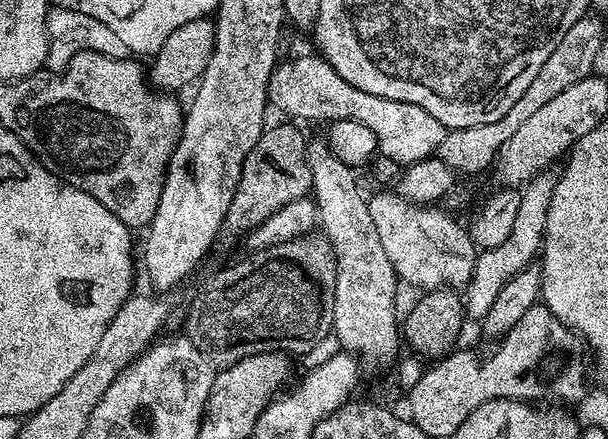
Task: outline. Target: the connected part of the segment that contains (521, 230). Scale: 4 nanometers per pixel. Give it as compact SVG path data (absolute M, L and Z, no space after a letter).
M545 170L523 185L519 189L518 214L514 217L514 227L510 229L506 242L502 242L502 246L483 249L477 255L474 274L466 286L466 295L463 297L465 313L471 319L473 316L476 322L483 321L490 306L494 306L494 298L498 298L502 286L506 286L506 282L510 282L514 274L521 272L541 255L546 214L550 210L550 198L554 198L554 186L557 179L555 171Z

